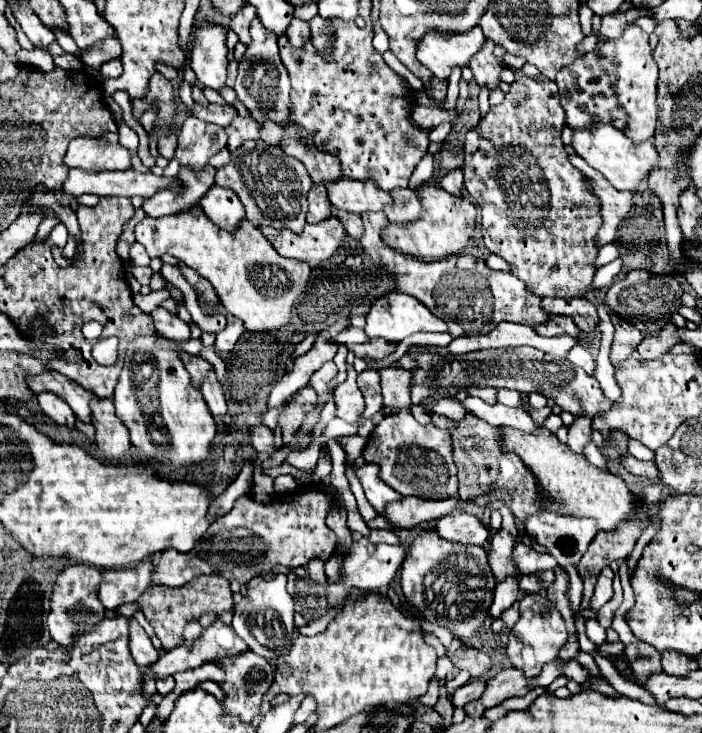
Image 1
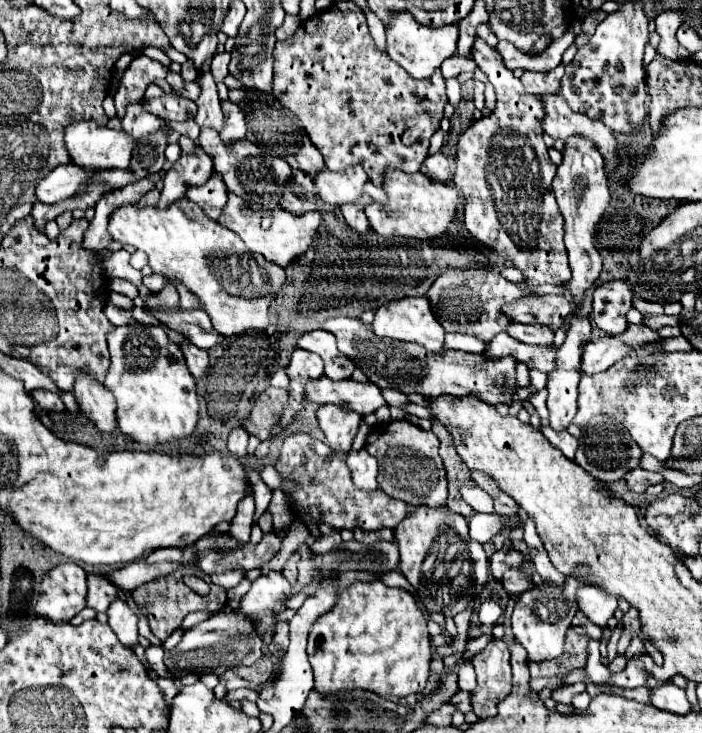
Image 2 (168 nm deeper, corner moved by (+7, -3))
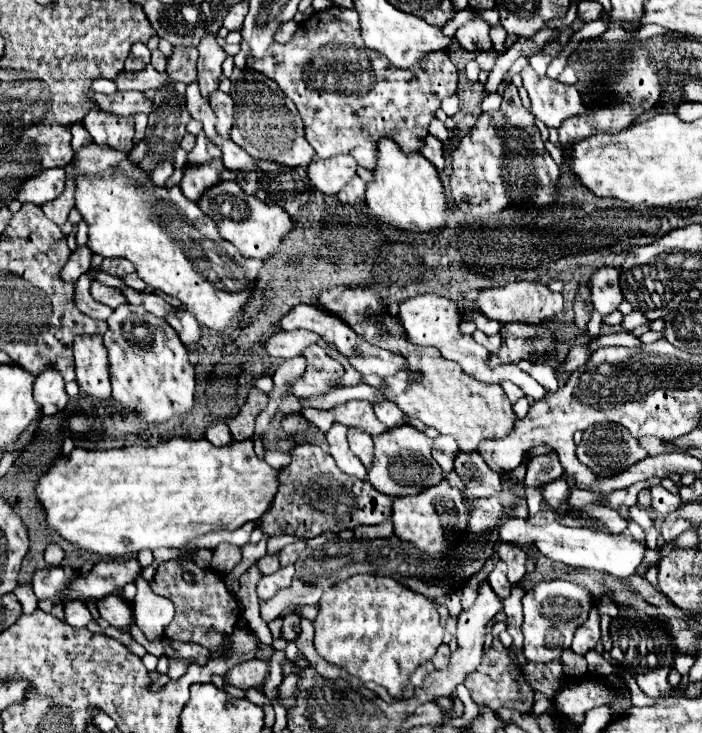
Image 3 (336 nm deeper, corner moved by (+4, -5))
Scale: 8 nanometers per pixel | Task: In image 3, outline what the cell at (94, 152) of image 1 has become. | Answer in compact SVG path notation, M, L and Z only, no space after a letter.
M92 110L84 116L84 128L90 132L92 140L100 146L116 148L122 152L132 152L134 148L134 118L132 116L116 116L102 110Z

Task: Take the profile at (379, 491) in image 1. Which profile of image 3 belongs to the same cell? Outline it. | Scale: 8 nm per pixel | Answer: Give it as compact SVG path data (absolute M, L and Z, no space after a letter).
M350 428L348 430L348 444L350 444L350 450L360 458L364 468L366 470L372 468L372 450L374 450L372 438L358 428Z

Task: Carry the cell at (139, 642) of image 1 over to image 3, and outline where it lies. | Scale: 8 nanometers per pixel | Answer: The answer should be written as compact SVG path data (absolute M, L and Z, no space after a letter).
M106 596L98 600L98 612L114 628L130 628L134 624L132 606L120 596Z

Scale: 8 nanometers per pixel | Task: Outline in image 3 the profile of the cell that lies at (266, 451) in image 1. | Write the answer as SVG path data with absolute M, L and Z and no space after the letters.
M218 422L218 424L210 426L210 428L206 430L206 438L208 438L214 446L220 446L220 448L234 442L234 440L232 440L232 434L228 432L228 426L226 426L224 422Z

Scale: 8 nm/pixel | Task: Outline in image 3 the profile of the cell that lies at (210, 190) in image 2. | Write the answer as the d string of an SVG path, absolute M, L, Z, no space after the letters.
M212 160L200 166L190 166L184 170L184 178L180 182L180 188L184 192L186 198L198 202L200 196L204 196L204 192L208 192L208 188L216 186L222 182L222 172L224 172L224 164L222 160Z

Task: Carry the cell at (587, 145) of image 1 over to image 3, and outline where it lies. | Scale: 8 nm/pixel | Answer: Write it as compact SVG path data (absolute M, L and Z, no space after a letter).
M526 66L520 76L532 100L532 114L546 126L560 128L566 118L588 114L588 108L584 108L582 96L574 84L566 86L548 76L538 76L532 66Z

